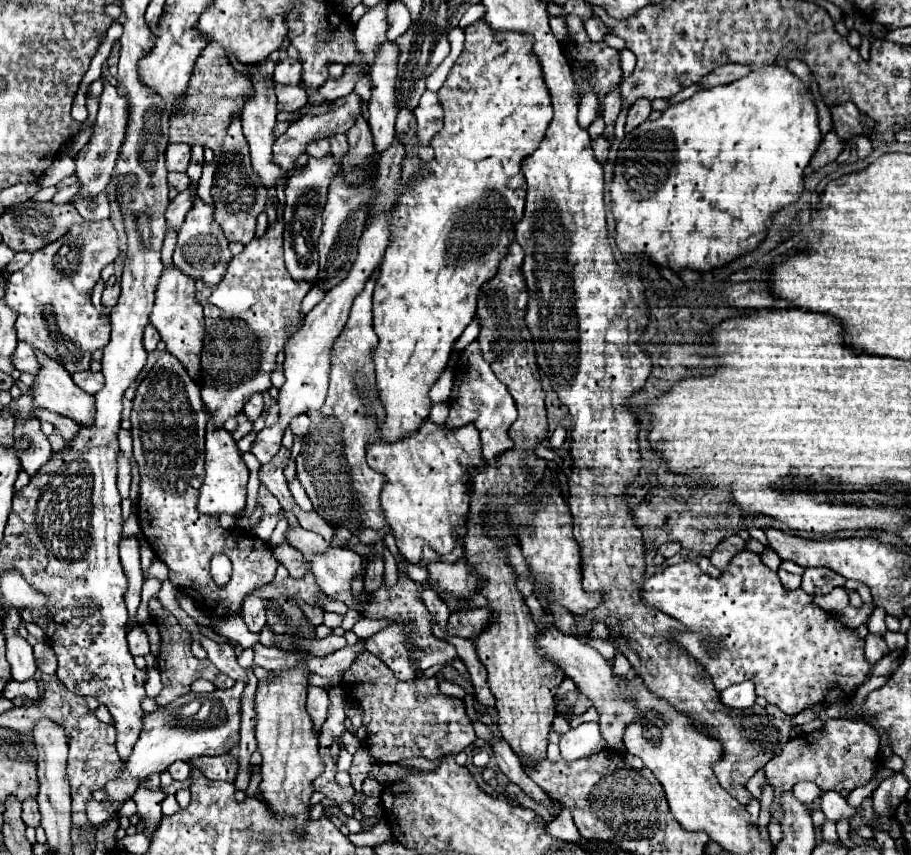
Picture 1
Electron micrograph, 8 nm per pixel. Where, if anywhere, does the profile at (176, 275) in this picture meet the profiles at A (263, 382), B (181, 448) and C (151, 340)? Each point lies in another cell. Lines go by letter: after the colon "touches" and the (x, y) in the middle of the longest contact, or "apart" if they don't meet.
A: touches (203, 331)
B: touches (181, 364)
C: touches (156, 330)

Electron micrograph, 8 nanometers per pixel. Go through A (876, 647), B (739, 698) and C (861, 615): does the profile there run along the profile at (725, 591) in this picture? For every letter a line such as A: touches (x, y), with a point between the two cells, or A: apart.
A: touches (863, 654)
B: touches (740, 682)
C: touches (842, 623)

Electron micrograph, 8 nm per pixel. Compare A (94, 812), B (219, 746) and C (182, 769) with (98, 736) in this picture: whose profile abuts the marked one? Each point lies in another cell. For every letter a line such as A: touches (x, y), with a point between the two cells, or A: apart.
A: touches (85, 811)
B: touches (114, 775)
C: apart

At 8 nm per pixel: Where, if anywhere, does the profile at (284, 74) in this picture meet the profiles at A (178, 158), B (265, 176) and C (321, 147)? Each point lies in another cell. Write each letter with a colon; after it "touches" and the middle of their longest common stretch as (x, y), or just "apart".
A: apart
B: touches (273, 72)
C: apart

